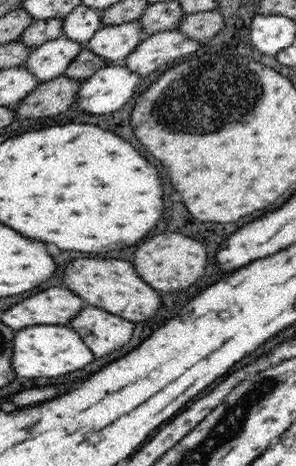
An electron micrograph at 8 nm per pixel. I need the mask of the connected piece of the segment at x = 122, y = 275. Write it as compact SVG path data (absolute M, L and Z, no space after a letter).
M80 258L66 266L62 282L68 290L78 294L90 306L104 308L112 314L120 314L126 320L148 320L160 306L160 296L152 290L146 282L138 278L132 264L126 260L94 260L94 258Z

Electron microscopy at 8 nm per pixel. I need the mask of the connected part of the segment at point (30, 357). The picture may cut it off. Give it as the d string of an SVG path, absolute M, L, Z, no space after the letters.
M28 326L16 332L12 368L22 378L54 378L80 370L90 362L94 362L94 354L80 336L66 326Z

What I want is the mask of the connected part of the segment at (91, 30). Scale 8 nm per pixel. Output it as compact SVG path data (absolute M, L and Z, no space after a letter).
M81 4L62 19L62 34L76 43L86 44L102 27L100 20L98 9Z

